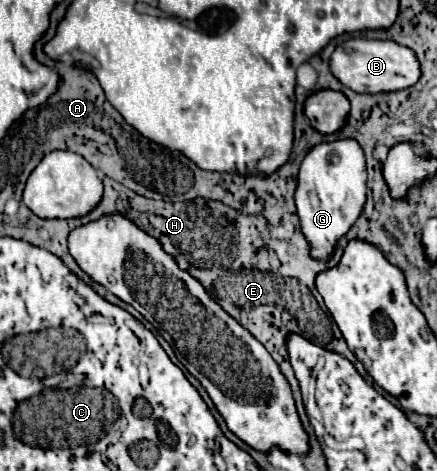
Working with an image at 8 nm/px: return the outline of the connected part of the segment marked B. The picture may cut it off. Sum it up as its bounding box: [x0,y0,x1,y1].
[331,38,421,94]

